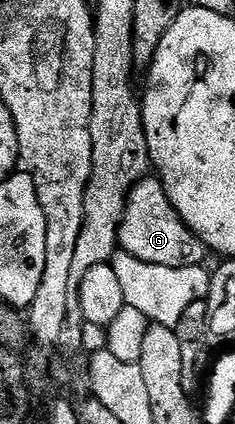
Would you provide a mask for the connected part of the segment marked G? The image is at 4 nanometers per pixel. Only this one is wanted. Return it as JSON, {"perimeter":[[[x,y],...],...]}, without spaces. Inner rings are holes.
{"perimeter":[[[155,175],[142,178],[128,195],[120,224],[119,248],[134,255],[134,259],[142,259],[142,263],[154,263],[158,267],[194,267],[204,265],[206,261],[204,245],[194,235],[194,231],[186,227],[174,203],[170,203],[164,184]]]}

